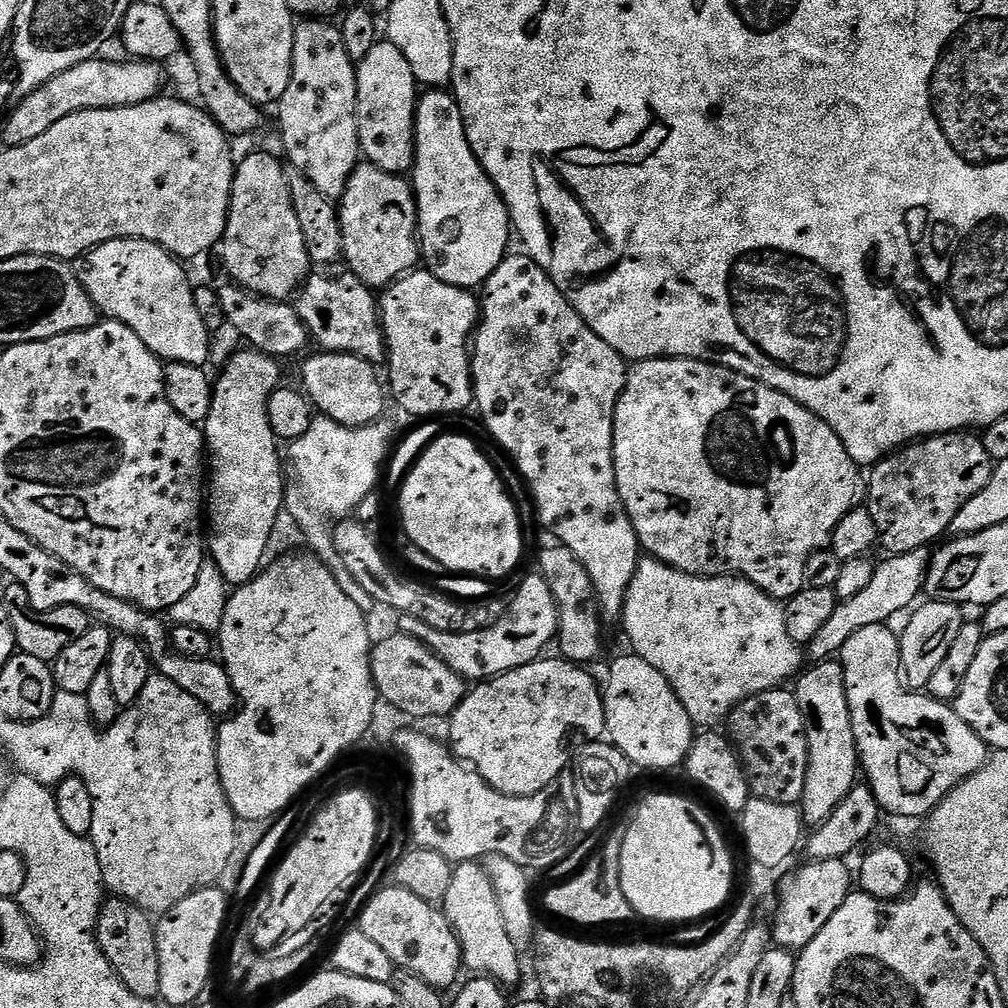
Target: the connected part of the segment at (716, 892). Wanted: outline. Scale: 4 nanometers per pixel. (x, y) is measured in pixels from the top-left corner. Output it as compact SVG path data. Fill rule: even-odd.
M660 792L657 796L648 796L641 802L640 809L637 810L636 817L632 820L632 825L624 832L620 877L622 878L622 890L637 917L645 916L648 920L661 920L664 924L680 924L683 920L700 920L703 916L718 911L727 902L728 895L732 892L732 852L728 849L728 844L724 841L724 836L720 833L715 818L702 805L695 804L694 801L687 800L684 796L671 796L668 792Z

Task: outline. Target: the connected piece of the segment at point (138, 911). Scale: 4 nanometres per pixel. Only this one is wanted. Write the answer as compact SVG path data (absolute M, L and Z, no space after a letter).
M123 898L105 899L96 923L96 941L106 954L110 966L122 978L122 982L134 995L143 1000L155 1001L160 994L160 971L158 970L158 942L153 917L139 904Z

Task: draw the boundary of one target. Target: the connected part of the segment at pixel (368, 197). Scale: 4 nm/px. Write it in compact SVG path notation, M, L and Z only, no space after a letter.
M361 163L349 178L343 196L339 197L338 207L344 239L343 263L347 271L369 288L383 290L413 271L419 265L416 263L421 263L416 193L403 175Z

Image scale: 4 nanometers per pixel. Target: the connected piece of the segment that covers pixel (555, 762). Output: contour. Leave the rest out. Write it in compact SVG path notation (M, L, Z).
M541 658L535 660L532 664L526 666L518 666L514 670L509 672L503 672L500 676L494 676L485 679L483 682L477 683L476 688L467 693L464 697L464 701L454 709L450 717L450 723L452 723L452 729L449 730L447 739L450 741L450 747L457 757L463 763L471 766L475 771L480 773L481 778L495 788L502 794L507 796L533 796L539 792L548 792L551 789L551 784L559 778L564 772L564 763L569 763L570 752L564 749L564 739L568 736L568 724L573 724L576 728L585 728L588 732L596 732L603 729L606 725L606 710L604 709L604 694L601 685L596 685L596 680L587 671L587 667L573 664L571 660L563 658L555 658L556 660L548 660L549 658Z

